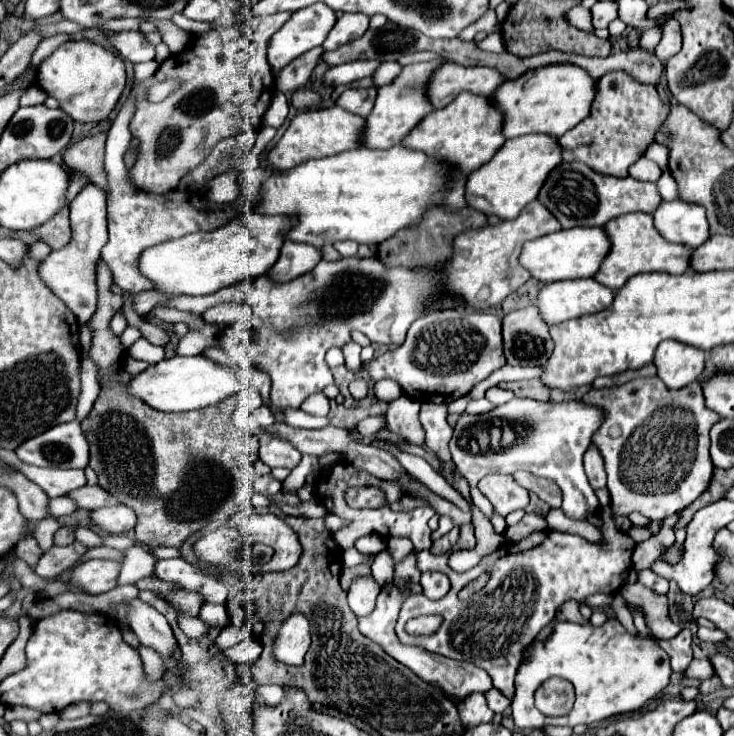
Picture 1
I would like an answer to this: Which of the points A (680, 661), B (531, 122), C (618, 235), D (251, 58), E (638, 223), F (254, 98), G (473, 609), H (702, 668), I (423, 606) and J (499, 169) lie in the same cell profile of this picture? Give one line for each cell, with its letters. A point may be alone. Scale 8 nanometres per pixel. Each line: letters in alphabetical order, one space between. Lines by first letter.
A
B
C E
D F
G I
H
J

